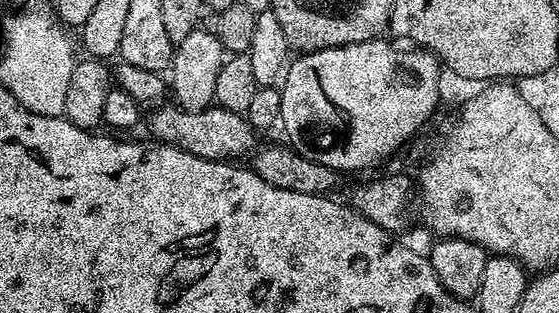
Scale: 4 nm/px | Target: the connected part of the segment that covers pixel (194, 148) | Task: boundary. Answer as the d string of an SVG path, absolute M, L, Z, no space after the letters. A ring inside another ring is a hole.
M175 102L161 103L151 111L148 128L156 135L155 139L162 144L173 144L182 152L189 152L198 158L236 162L239 156L246 155L248 151L251 153L257 147L258 133L241 113L219 106L209 106L200 112L188 112Z

